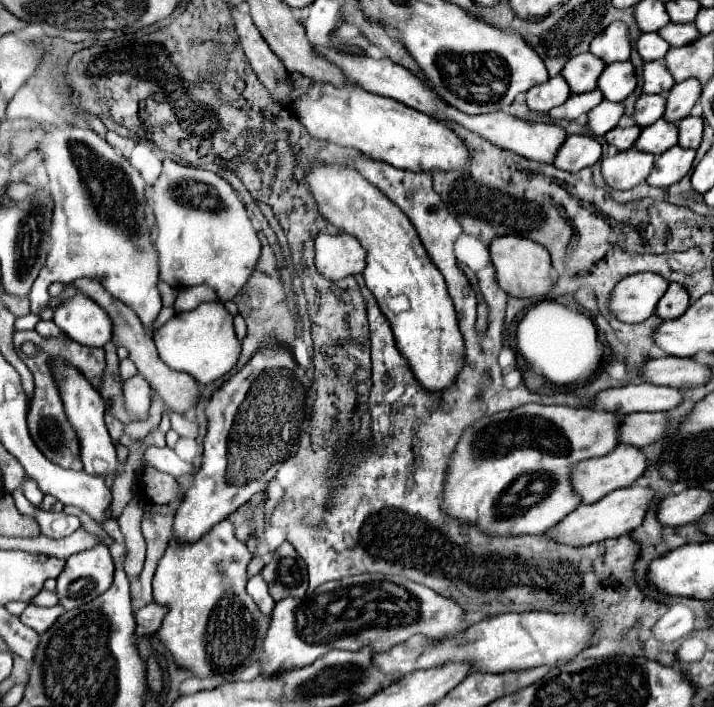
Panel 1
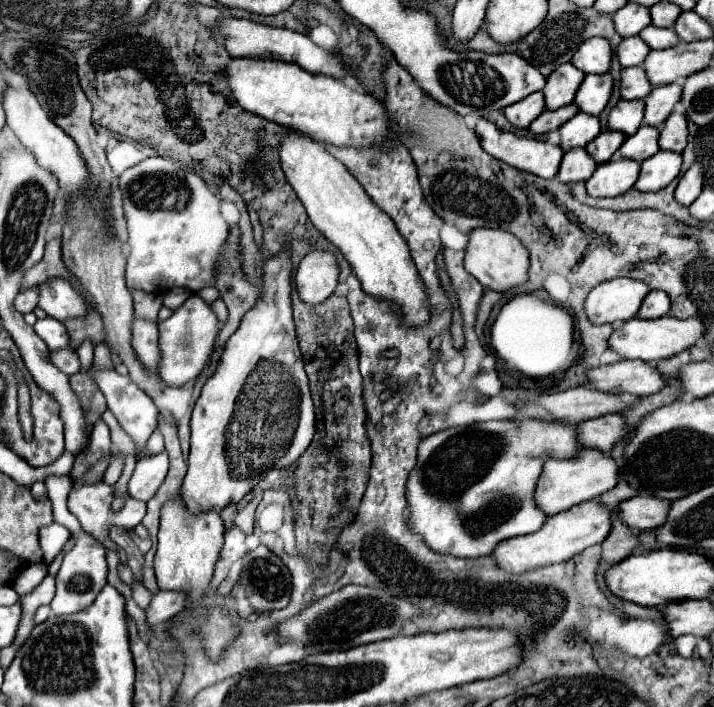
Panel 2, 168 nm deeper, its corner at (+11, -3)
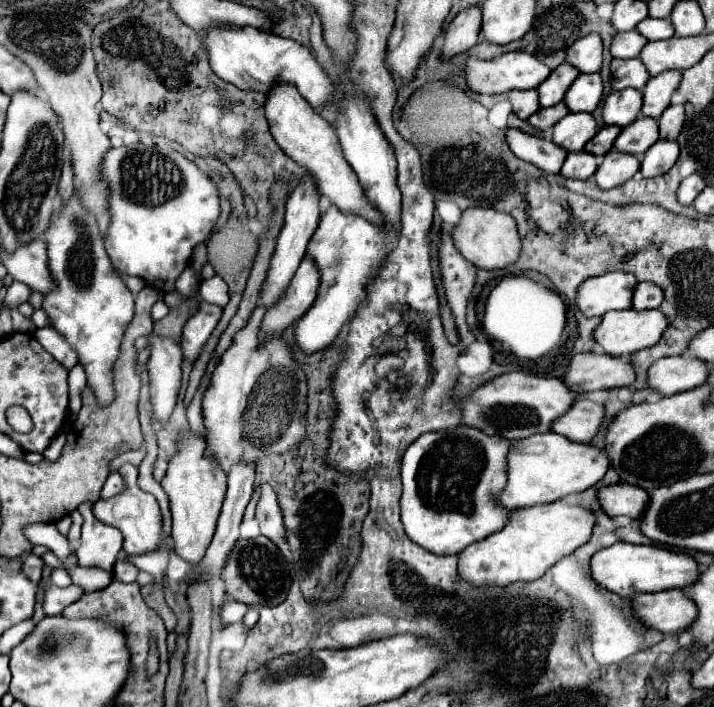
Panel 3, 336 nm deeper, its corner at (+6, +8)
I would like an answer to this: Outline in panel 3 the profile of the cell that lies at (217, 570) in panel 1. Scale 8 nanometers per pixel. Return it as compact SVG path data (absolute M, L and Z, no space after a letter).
M189 433L189 441L181 445L181 453L169 461L167 475L161 481L165 493L169 495L171 517L173 517L173 553L179 555L189 565L197 565L213 539L217 519L227 489L227 473L219 469L215 461L205 457L205 441L195 433Z

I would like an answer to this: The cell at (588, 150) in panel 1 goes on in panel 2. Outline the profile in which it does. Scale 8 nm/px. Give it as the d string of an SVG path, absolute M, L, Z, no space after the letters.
M572 148L562 158L558 180L564 184L586 182L594 170L596 170L596 162L588 156L588 152L584 148Z

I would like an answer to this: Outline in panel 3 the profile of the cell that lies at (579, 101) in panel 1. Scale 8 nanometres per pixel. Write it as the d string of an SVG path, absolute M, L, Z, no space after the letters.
M557 103L557 105L553 105L553 107L543 107L543 109L539 109L539 111L537 111L533 117L529 117L527 121L529 121L533 127L545 131L545 129L551 129L551 127L553 127L559 119L563 119L567 113L569 113L567 105L565 105L565 103Z

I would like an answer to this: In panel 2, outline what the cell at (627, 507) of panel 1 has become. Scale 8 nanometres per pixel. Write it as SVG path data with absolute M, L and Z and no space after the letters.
M584 502L576 508L568 508L556 516L548 516L544 526L532 534L526 536L514 536L508 540L502 540L494 550L492 550L492 558L496 560L498 568L504 568L506 572L528 572L532 568L544 568L548 564L560 564L566 562L574 556L578 556L584 548L590 548L594 544L600 544L608 532L610 532L612 524L610 524L610 510L596 502Z

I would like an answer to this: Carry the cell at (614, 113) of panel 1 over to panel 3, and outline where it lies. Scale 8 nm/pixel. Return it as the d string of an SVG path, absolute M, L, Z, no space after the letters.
M569 113L553 127L553 141L565 151L581 151L595 133L597 121L591 113Z

